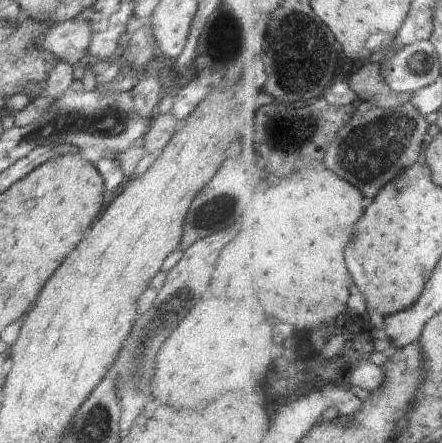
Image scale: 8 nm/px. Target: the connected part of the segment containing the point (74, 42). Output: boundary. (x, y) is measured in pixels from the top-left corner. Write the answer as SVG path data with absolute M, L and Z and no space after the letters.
M82 17L51 24L36 49L46 49L58 60L73 67L88 63L88 47L92 41L90 23Z

